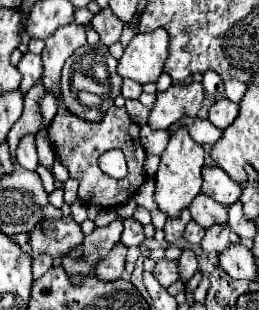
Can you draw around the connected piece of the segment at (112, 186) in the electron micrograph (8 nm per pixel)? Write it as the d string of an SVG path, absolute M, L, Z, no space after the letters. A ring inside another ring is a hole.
M116 106L108 110L108 114L100 124L84 124L84 120L72 120L72 116L68 116L66 112L56 114L56 118L50 124L50 136L56 144L56 158L68 168L70 178L76 178L80 182L78 198L84 204L94 204L98 208L116 208L128 202L136 194L140 184L146 180L146 172L142 168L146 152L138 132L140 132L140 126L130 120L124 108L116 108ZM130 128L132 128L132 140L130 140ZM112 148L122 150L128 160L128 174L122 180L110 178L98 166L98 158Z

